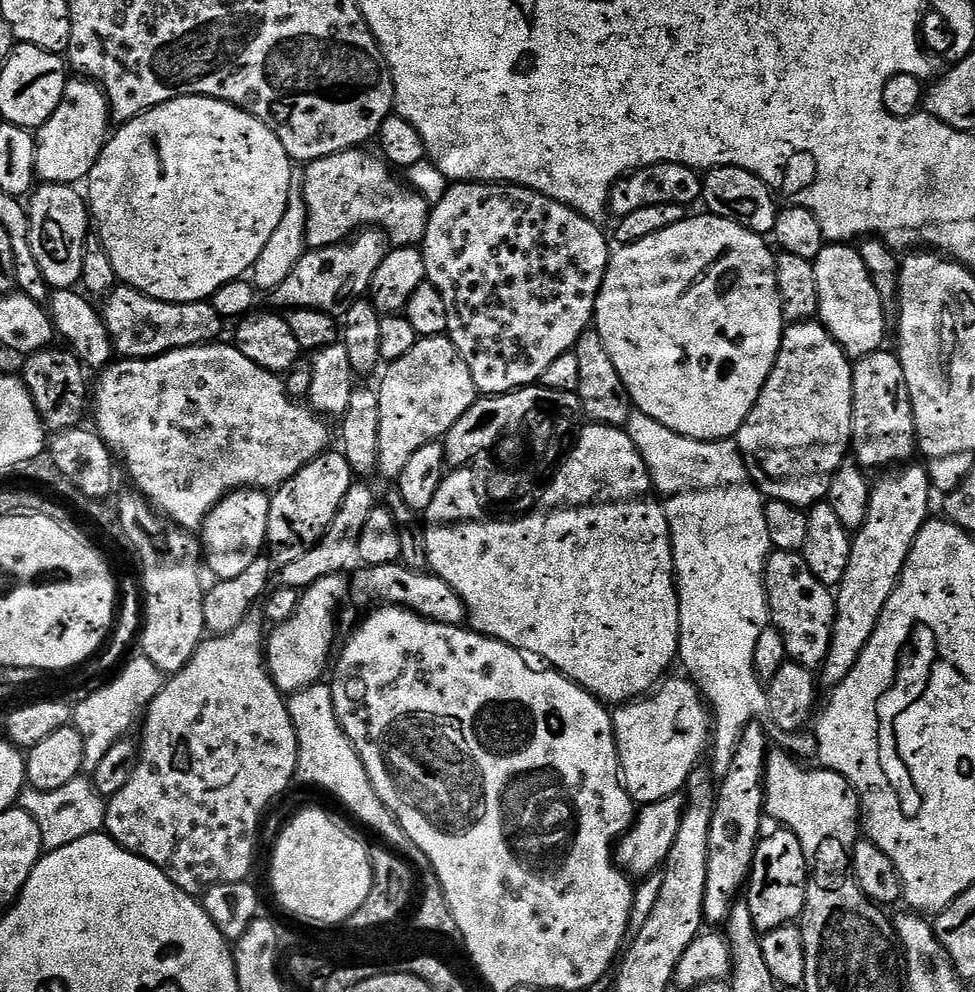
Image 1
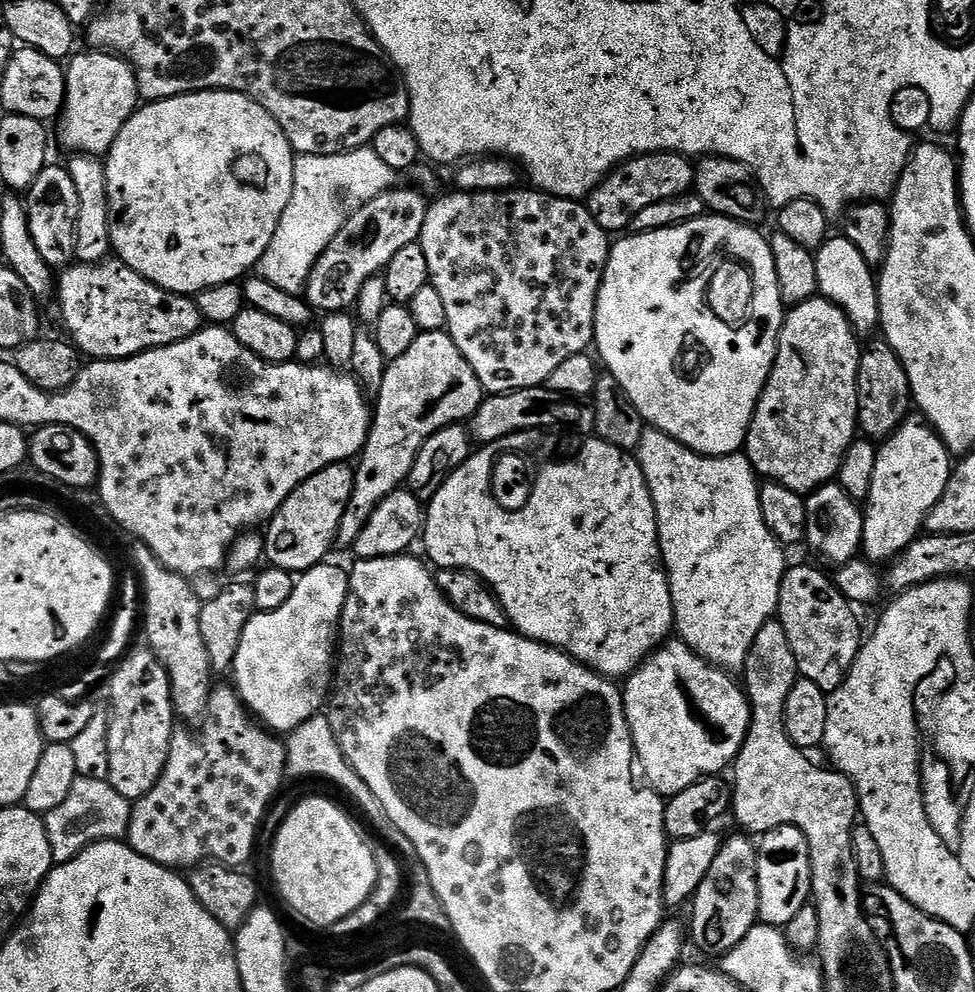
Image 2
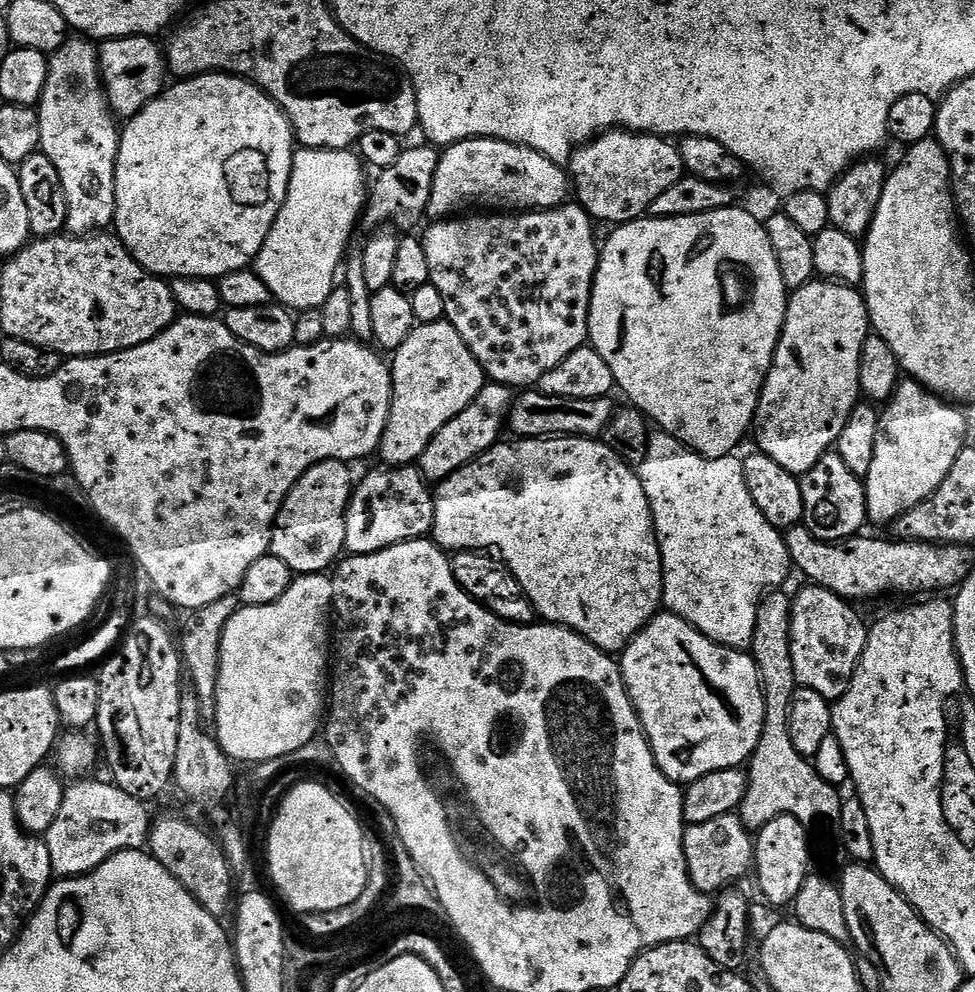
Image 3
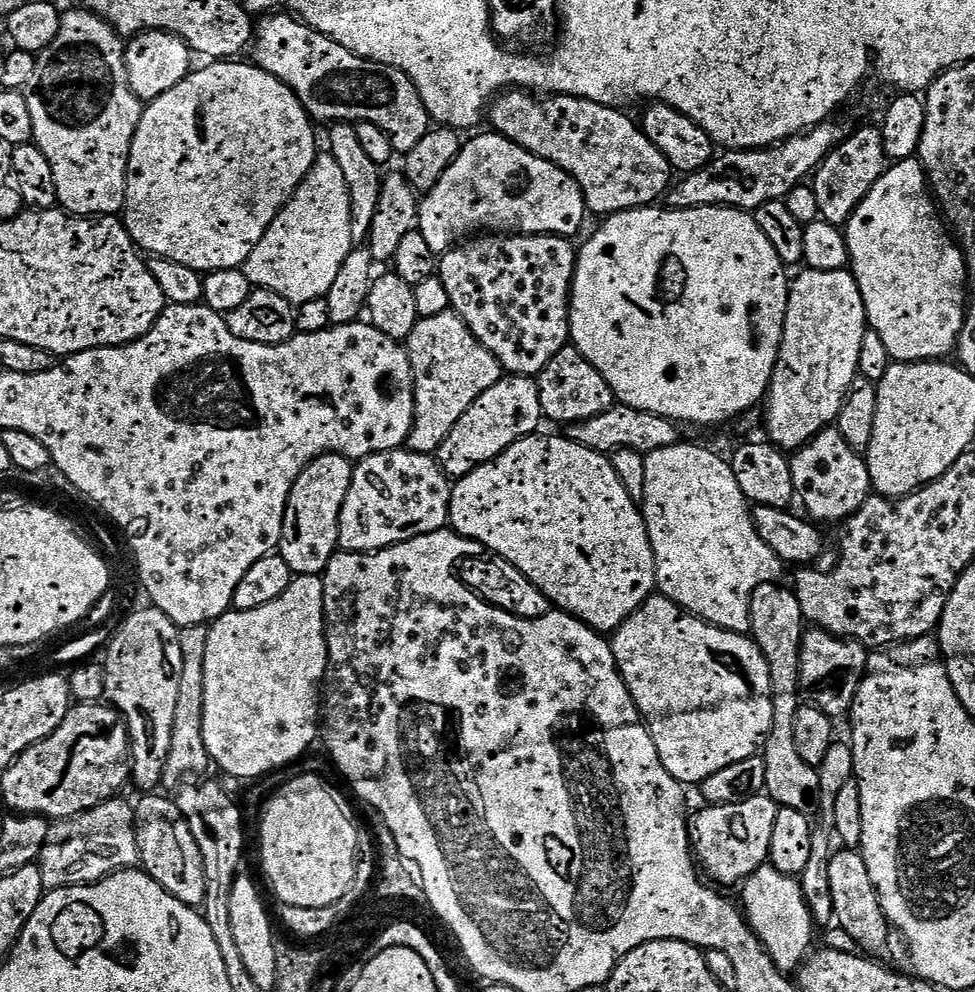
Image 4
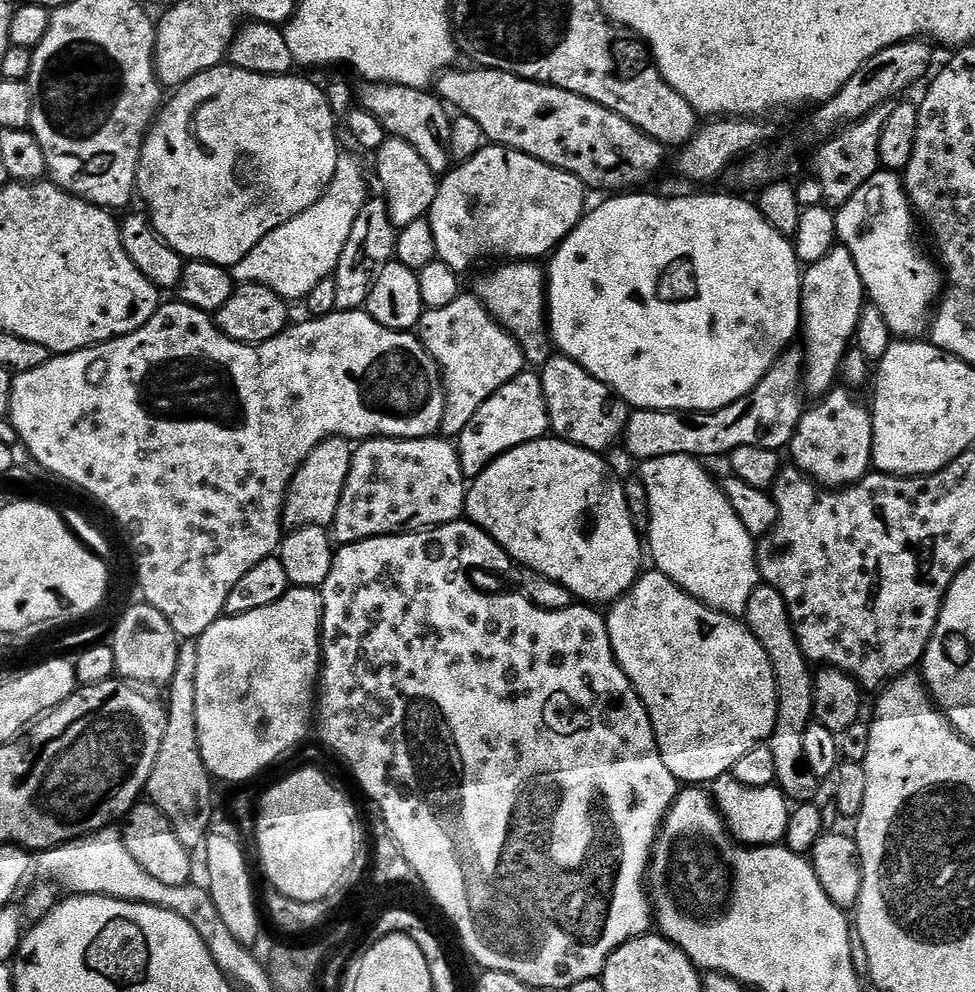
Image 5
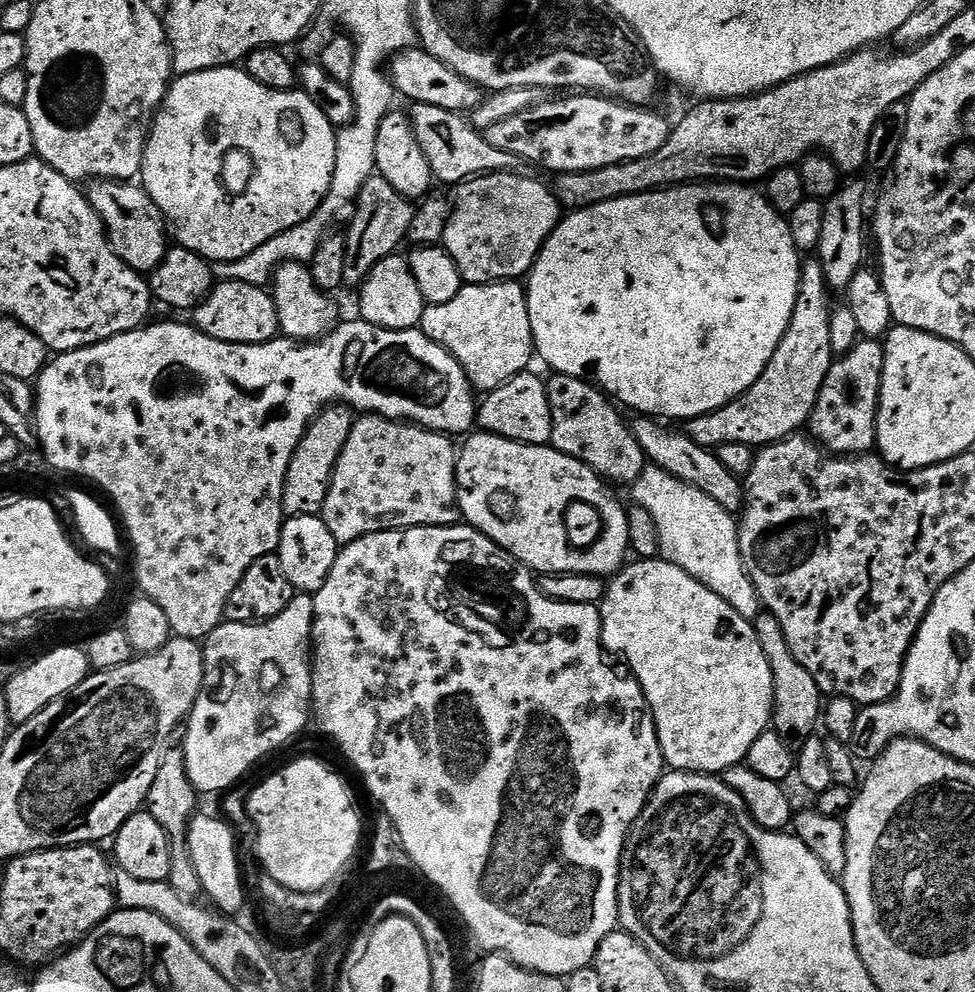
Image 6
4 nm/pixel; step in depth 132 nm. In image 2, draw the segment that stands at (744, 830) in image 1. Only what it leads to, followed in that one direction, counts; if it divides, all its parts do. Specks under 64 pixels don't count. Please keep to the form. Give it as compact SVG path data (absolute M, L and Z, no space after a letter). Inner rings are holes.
M724 836L718 854L714 857L714 862L710 865L710 870L706 870L706 878L702 878L702 886L698 886L695 896L690 901L692 908L692 932L690 928L690 940L696 943L696 948L700 952L705 952L708 956L719 958L724 956L746 934L750 934L752 927L760 920L760 907L758 906L758 862L756 861L757 845L747 840L744 836Z

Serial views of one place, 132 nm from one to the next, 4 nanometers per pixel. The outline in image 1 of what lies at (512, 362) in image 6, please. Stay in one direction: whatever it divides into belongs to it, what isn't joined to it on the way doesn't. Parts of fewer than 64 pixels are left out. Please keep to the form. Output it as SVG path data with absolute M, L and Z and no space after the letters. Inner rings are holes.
M448 335L443 336L426 336L417 339L416 344L410 350L410 354L406 354L402 358L391 361L387 365L388 368L384 372L384 377L380 380L380 388L378 387L378 397L380 400L380 437L377 440L377 469L379 475L399 477L401 470L406 466L406 462L410 460L412 455L418 450L422 450L422 446L439 441L450 430L450 426L454 426L454 422L458 422L458 418L462 418L462 414L466 414L466 410L470 410L470 406L476 403L478 393L474 386L474 378L470 378L470 370L466 366L466 362L458 354L458 350L454 346L454 342ZM353 483L352 489L346 494L346 498L336 512L334 522L330 522L330 526L325 530L320 543L315 544L306 554L302 554L302 558L294 558L289 564L283 565L279 569L279 587L303 590L322 578L334 576L345 571L344 567L351 560L354 560L356 556L356 541L359 540L362 530L366 526L366 518L370 518L374 507L372 492L364 484L367 483Z

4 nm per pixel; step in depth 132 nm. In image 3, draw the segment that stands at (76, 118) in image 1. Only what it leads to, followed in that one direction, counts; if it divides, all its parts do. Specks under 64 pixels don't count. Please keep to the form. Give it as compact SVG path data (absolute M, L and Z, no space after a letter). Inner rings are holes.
M131 36L117 40L105 40L99 45L100 75L104 78L104 91L108 94L108 105L113 113L120 118L131 118L138 115L155 96L160 95L166 87L166 56L156 45L157 41L151 36Z

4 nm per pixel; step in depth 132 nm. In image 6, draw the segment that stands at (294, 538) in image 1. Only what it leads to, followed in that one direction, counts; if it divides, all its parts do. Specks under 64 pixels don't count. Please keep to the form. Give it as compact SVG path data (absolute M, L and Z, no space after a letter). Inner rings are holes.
M347 406L326 408L312 419L312 424L306 430L302 442L298 442L298 450L294 450L294 458L290 458L290 466L286 470L285 517L319 516L323 513L326 494L330 490L330 482L334 474L334 466L342 454L342 446L346 446L346 438L350 438L353 423L353 409Z

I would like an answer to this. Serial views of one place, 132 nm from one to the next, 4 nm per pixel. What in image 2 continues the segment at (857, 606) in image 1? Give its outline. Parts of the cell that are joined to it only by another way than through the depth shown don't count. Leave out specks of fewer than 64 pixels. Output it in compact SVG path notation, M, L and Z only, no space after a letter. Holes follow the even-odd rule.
M920 418L912 419L905 419L904 423L879 445L878 462L874 462L874 482L870 482L870 494L862 508L864 513L862 552L873 562L895 560L902 550L906 550L906 546L910 546L917 536L921 535L928 519L928 512L934 510L938 498L942 498L946 482L954 467L953 457L931 424Z

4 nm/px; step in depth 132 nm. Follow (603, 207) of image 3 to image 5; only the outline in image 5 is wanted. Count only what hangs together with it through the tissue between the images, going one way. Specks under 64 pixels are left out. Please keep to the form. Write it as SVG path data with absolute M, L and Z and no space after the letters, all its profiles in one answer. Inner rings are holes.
M472 66L469 69L469 72L456 72L457 70L441 72L434 81L434 92L445 105L453 109L456 107L455 111L459 115L474 118L474 122L482 126L485 137L491 143L530 154L550 166L574 174L589 189L605 188L608 194L639 189L636 187L646 183L664 164L666 149L663 144L638 130L638 126L626 122L622 114L614 114L614 110L590 98L582 98L578 94L549 84L524 80L521 76L502 70L479 66Z

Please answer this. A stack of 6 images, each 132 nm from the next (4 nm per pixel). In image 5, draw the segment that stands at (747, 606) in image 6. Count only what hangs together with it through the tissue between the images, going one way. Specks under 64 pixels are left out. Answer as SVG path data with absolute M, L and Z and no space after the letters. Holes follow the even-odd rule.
M667 456L645 460L639 465L638 475L646 486L648 495L648 530L646 544L652 547L652 560L655 571L666 574L666 578L675 580L686 594L690 594L698 602L715 612L725 612L728 616L743 617L746 606L750 602L750 594L756 585L761 583L760 571L756 565L757 541L746 539L742 526L742 518L734 514L734 506L726 498L723 487L712 481L712 476L703 468L701 461L695 456ZM744 540L746 541L744 544ZM744 552L744 576L716 576L716 564L704 560L700 556L740 556ZM685 568L684 576L679 572Z

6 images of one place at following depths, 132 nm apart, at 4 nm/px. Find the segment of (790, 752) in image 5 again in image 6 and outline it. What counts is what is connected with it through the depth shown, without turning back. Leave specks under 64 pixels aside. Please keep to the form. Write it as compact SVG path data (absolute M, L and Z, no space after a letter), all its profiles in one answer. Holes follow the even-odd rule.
M761 614L755 621L758 642L762 642L762 650L770 662L770 670L774 678L774 711L772 724L774 731L789 742L803 742L817 731L822 720L822 693L814 682L810 670L794 658L790 646L786 642L786 634L782 634L782 626L778 618Z

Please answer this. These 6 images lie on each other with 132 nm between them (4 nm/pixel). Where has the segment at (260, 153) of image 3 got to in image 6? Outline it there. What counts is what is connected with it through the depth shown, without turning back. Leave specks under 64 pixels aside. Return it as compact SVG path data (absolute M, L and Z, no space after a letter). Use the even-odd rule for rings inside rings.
M243 67L211 68L194 74L176 76L169 84L168 93L164 96L164 103L153 119L152 130L148 134L148 141L144 147L139 179L142 181L144 191L150 194L150 198L163 214L171 235L179 247L190 250L209 262L227 262L246 258L246 254L250 254L250 250L258 250L258 246L270 242L270 238L306 222L322 206L322 202L330 190L330 182L334 178L336 133L337 129L330 122L330 118L326 118L326 114L322 114L322 110L312 101L307 91L283 92L267 88L262 86L262 82L258 82Z

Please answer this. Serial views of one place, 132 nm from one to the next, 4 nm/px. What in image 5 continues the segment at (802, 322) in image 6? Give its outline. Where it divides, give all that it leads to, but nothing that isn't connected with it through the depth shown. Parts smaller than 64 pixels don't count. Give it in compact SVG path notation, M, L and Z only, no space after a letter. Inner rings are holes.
M789 346L780 353L770 370L750 394L713 412L671 412L638 408L628 413L622 445L636 462L667 456L724 456L738 446L762 446L787 449L801 416L806 411L804 391L804 354L799 347Z

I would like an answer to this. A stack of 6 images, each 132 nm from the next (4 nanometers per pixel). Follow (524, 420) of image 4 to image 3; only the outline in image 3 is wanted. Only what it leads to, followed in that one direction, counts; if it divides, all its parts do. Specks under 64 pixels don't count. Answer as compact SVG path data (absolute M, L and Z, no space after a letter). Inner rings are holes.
M485 383L478 398L474 398L474 402L470 402L470 406L466 406L466 410L458 414L458 418L446 422L446 426L442 426L438 434L434 434L434 438L420 455L418 467L424 473L425 480L439 482L450 478L450 474L464 468L470 461L477 460L482 453L490 451L501 439L500 431L505 431L513 403L513 389L504 384Z

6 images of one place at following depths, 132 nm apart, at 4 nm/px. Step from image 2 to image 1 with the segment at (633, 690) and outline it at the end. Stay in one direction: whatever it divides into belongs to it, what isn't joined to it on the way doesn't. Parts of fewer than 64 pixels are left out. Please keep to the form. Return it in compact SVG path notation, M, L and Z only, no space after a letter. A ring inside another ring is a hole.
M665 679L651 694L619 705L612 712L612 725L616 735L616 749L620 755L620 775L624 789L637 805L653 804L677 795L687 785L692 773L697 771L700 759L705 759L710 744L710 712L700 689L691 679Z

